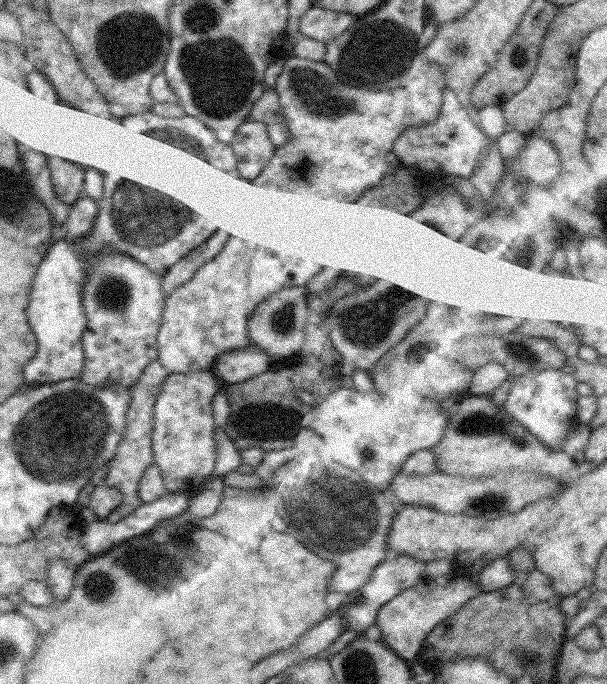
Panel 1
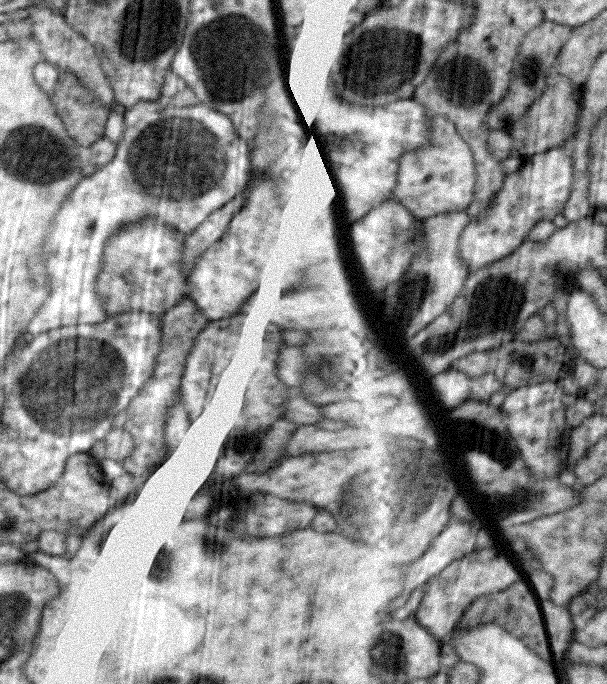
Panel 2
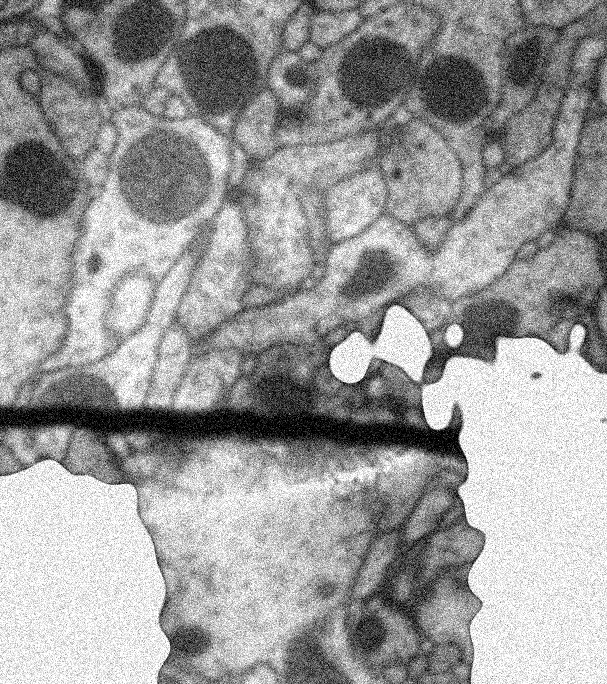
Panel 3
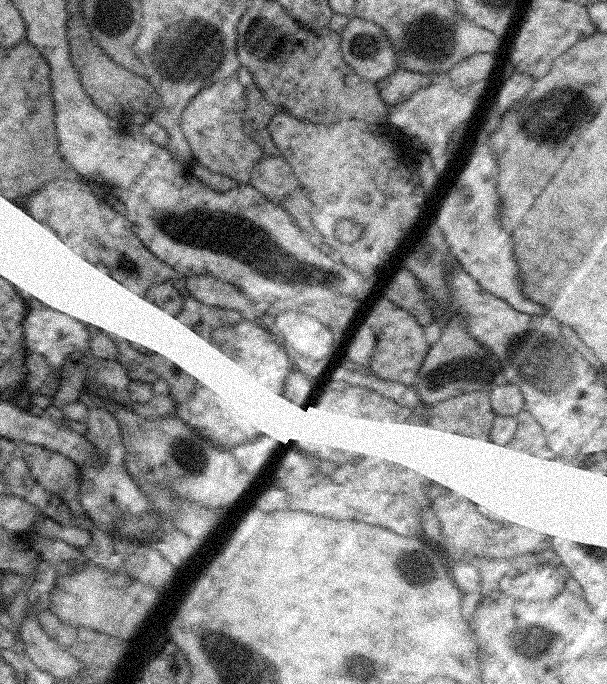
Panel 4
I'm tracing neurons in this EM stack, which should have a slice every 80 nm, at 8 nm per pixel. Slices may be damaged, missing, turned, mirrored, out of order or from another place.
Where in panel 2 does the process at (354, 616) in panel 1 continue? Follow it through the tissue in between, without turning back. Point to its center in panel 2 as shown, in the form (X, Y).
(456, 540)

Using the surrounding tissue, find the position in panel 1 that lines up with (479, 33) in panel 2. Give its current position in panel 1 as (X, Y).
(476, 4)

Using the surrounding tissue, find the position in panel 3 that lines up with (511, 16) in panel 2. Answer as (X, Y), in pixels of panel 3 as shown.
(497, 22)

